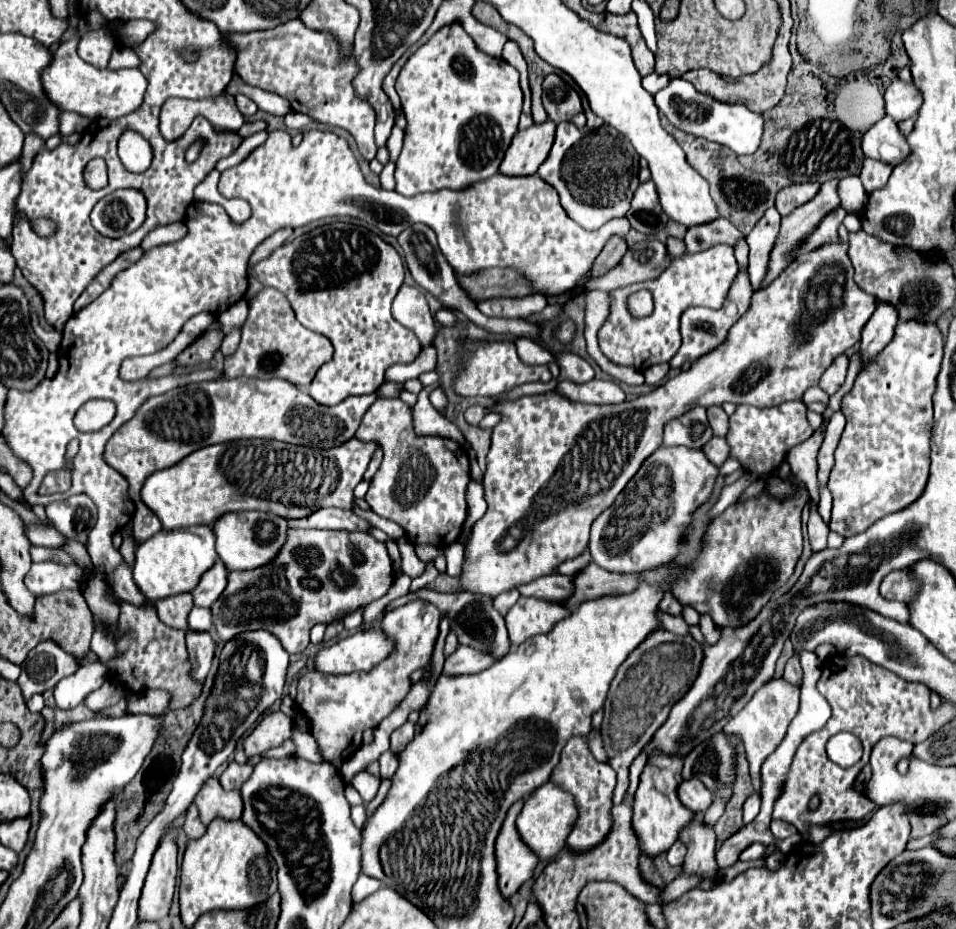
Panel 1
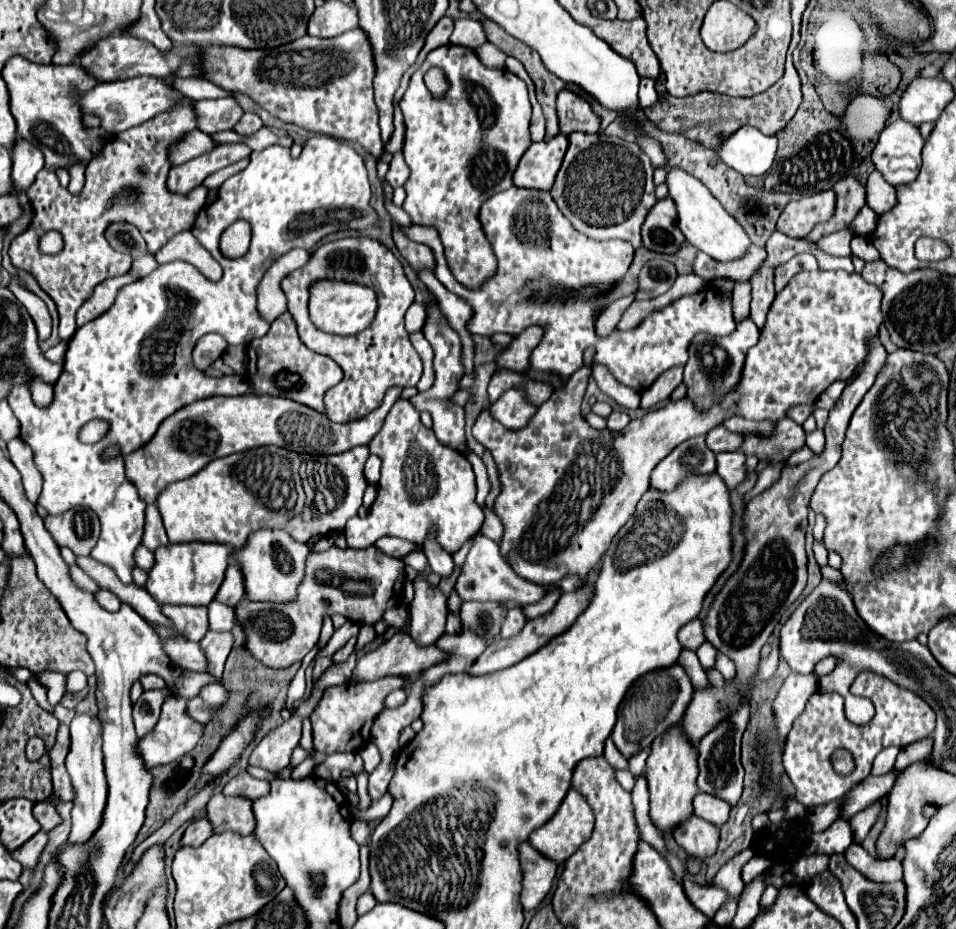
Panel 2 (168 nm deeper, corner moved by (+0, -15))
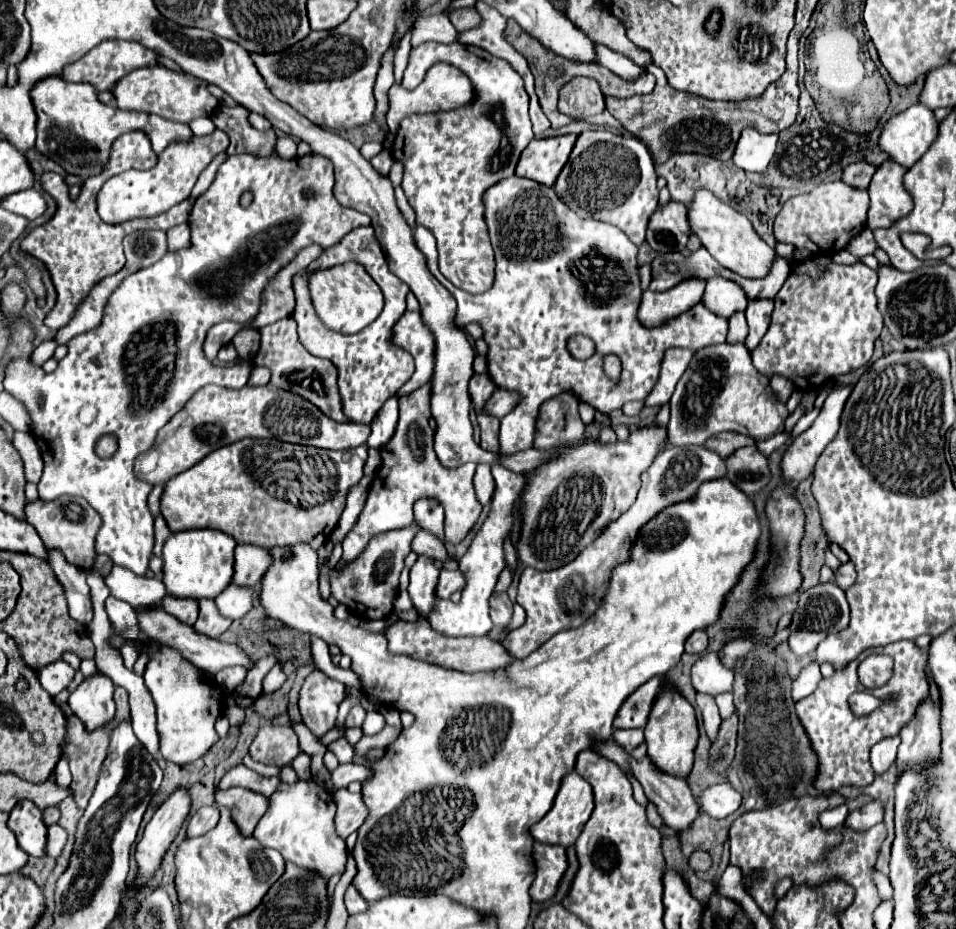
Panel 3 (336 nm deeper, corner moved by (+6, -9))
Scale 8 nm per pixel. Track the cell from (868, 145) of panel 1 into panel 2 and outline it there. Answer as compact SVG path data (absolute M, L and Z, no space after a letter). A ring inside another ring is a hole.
M898 118L898 120L890 122L880 132L880 140L872 152L872 162L886 176L886 180L890 184L894 184L894 186L908 184L916 178L916 170L892 172L890 170L890 158L910 154L920 164L922 162L922 148L924 148L924 138L920 134L920 128L912 122Z

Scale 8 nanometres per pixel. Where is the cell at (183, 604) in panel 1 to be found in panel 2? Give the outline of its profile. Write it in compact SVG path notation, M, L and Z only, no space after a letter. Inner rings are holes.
M162 606L162 612L178 624L178 630L190 642L200 642L208 630L208 608L206 606Z

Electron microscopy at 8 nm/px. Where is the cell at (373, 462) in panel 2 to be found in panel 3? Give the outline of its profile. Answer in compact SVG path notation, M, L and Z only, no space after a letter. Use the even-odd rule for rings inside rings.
M368 448L368 460L364 464L364 476L374 478L378 466L380 466L380 452L376 448Z

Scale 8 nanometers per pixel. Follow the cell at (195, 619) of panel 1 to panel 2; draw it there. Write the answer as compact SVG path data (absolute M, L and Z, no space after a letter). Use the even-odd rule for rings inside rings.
M214 600L208 606L208 618L210 618L210 628L214 628L216 632L224 632L224 630L232 630L234 622L236 622L236 608L222 604L218 600Z

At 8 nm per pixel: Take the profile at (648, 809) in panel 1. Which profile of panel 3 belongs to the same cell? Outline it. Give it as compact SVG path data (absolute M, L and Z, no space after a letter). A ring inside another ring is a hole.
M666 680L664 690L656 698L648 724L644 728L646 744L648 744L648 758L660 766L660 770L666 770L666 774L672 774L676 778L688 780L694 764L694 748L698 742L698 726L694 708L672 688L672 684Z

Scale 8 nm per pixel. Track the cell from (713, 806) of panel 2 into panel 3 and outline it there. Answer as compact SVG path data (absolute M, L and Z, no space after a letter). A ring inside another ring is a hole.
M722 782L722 784L714 784L714 786L708 786L704 792L700 792L698 796L698 804L700 808L710 814L712 818L726 818L730 816L732 812L738 810L742 798L740 794L728 784L728 782Z

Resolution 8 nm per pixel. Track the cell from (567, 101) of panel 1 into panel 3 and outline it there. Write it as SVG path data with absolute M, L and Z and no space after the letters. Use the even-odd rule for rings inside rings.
M572 78L560 90L558 110L570 118L590 118L604 108L604 96L592 78Z

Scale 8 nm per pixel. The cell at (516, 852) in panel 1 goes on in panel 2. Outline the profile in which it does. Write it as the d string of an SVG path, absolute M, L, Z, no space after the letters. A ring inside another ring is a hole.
M528 842L522 844L520 856L522 856L522 868L524 868L524 880L522 880L524 888L522 888L520 902L524 910L534 910L550 892L554 876L558 872L558 864L542 856Z

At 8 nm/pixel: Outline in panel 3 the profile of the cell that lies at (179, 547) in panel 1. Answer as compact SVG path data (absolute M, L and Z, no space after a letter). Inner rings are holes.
M186 530L172 534L162 548L162 576L160 580L168 586L168 594L176 594L180 598L214 598L224 590L232 580L232 564L234 564L234 546L236 542L218 530Z

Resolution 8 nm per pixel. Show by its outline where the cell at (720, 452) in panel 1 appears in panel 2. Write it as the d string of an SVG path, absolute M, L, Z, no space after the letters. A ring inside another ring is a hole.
M722 452L716 456L718 468L716 472L722 476L722 480L726 482L726 486L730 490L734 490L740 482L746 480L746 456L744 452Z

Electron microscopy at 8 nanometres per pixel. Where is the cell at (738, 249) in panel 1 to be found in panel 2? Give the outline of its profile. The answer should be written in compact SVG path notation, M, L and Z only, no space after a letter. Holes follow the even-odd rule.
M736 284L732 294L732 310L736 322L742 322L750 316L750 284Z

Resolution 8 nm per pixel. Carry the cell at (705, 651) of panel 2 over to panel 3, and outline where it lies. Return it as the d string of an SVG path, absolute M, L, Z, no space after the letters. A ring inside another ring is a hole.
M704 652L692 666L692 686L698 692L720 694L732 688L734 674L722 664L718 652Z

